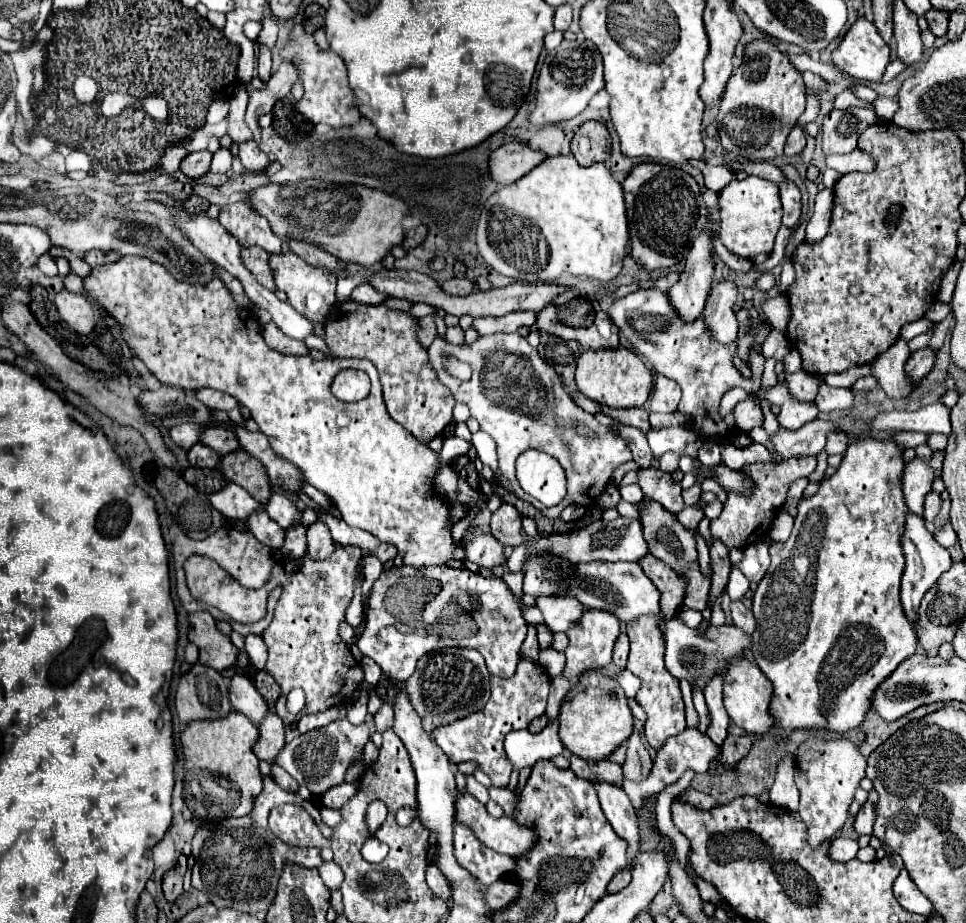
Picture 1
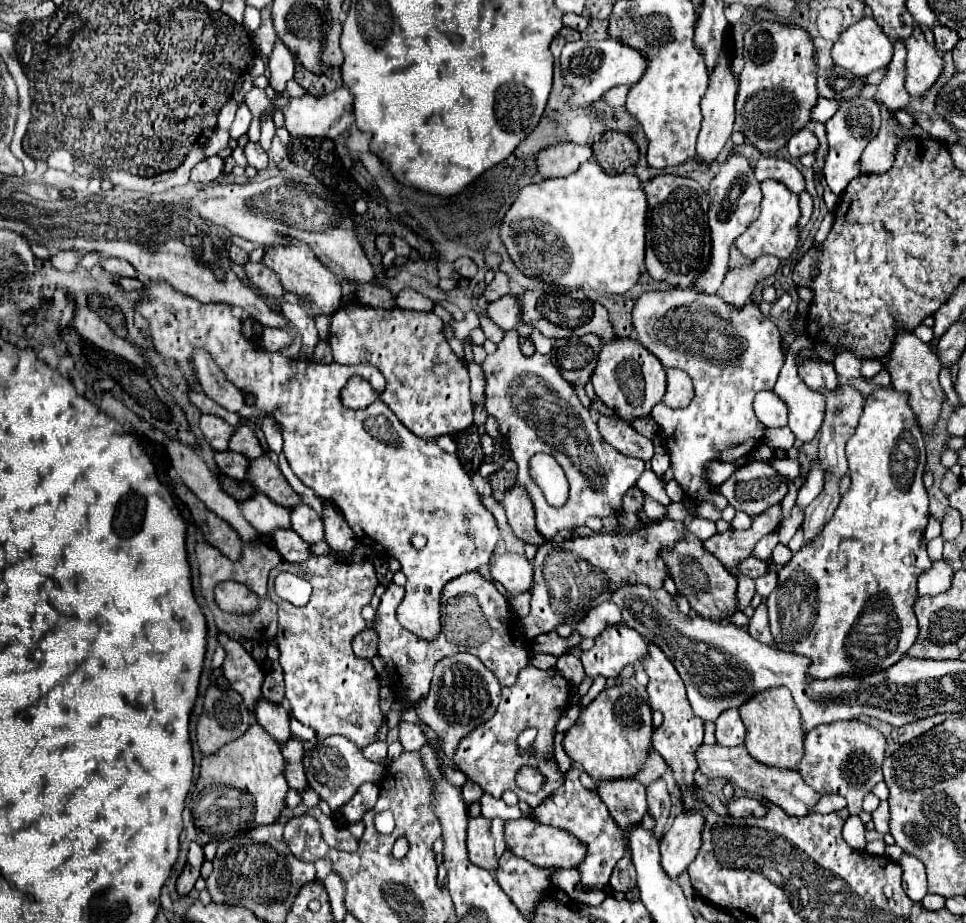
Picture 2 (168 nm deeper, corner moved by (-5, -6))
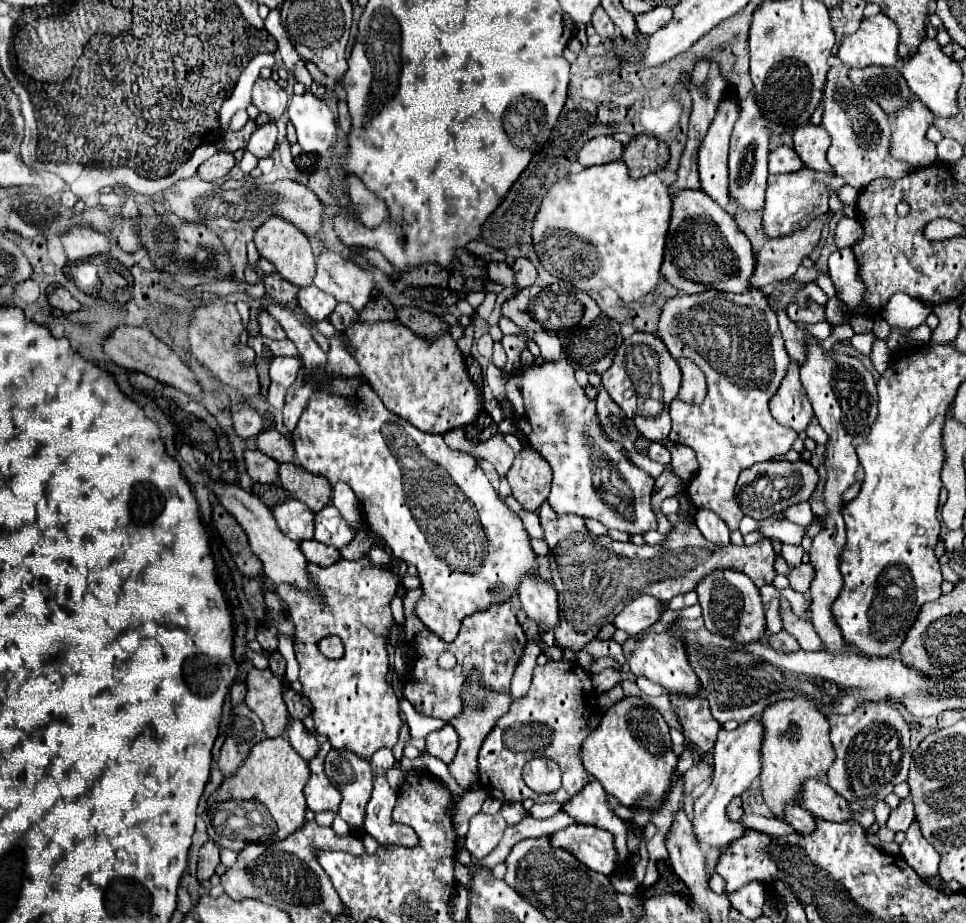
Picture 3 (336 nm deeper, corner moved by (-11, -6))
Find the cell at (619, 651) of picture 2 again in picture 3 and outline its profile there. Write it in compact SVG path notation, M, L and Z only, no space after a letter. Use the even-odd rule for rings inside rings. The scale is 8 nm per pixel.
M645 634L637 638L635 650L629 656L629 668L635 676L645 676L653 682L659 682L669 692L683 692L683 694L697 694L699 692L699 680L697 674L693 674L693 668L689 666L685 658L685 648L679 640L673 640L671 634Z

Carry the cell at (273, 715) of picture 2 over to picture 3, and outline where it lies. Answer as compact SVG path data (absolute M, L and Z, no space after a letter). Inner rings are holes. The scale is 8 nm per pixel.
M289 718L285 734L287 734L287 740L291 742L291 746L293 746L293 750L295 750L297 754L301 754L305 760L307 760L307 758L313 758L313 754L317 752L319 744L317 744L315 736L311 736L311 734L305 730L305 726L303 726L301 720Z

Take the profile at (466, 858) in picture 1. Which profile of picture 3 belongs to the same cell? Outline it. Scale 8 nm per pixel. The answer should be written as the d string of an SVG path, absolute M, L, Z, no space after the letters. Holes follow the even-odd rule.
M479 812L471 818L469 832L465 836L465 848L471 852L473 858L481 860L497 848L505 828L507 828L507 822L501 814L491 816L491 814Z

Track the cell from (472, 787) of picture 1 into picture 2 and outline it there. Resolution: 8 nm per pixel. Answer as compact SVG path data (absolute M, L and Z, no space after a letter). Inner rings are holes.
M483 794L483 798L479 800L481 808L483 808L483 816L493 820L493 818L503 818L503 820L513 820L513 818L533 818L533 810L531 812L521 812L519 806L507 806L503 800L495 800L489 794Z

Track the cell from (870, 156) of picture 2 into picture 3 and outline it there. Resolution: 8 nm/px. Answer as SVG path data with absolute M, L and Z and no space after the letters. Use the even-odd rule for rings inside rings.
M911 98L907 106L893 114L893 128L891 128L891 142L889 154L895 160L909 162L911 168L927 166L937 160L935 144L927 140L925 132L933 124L933 114L923 106L917 98Z

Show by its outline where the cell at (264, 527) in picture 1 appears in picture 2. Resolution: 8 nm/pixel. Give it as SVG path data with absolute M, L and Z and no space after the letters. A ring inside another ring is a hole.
M277 530L273 532L271 538L273 538L275 548L283 556L283 560L297 564L297 562L305 562L307 558L311 558L309 544L303 542L303 538L299 538L299 534L295 534L293 530Z

